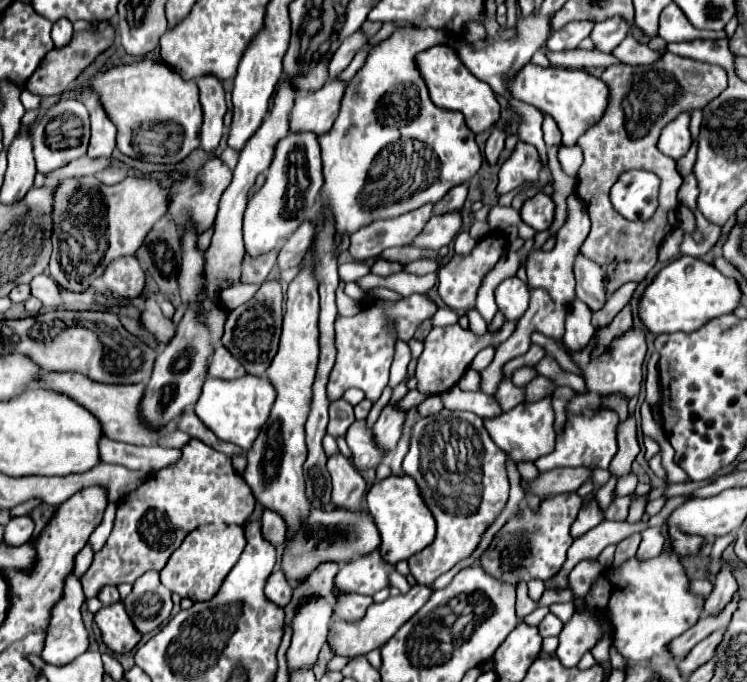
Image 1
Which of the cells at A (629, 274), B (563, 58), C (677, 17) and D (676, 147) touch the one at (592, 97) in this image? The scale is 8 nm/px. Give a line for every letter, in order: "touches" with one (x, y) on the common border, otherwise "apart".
A: touches (603, 112)
B: touches (566, 67)
C: apart
D: apart

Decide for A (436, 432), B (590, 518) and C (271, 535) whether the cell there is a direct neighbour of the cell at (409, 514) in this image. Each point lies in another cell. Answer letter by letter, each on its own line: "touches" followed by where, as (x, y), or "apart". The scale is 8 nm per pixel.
A: touches (429, 511)
B: apart
C: apart

